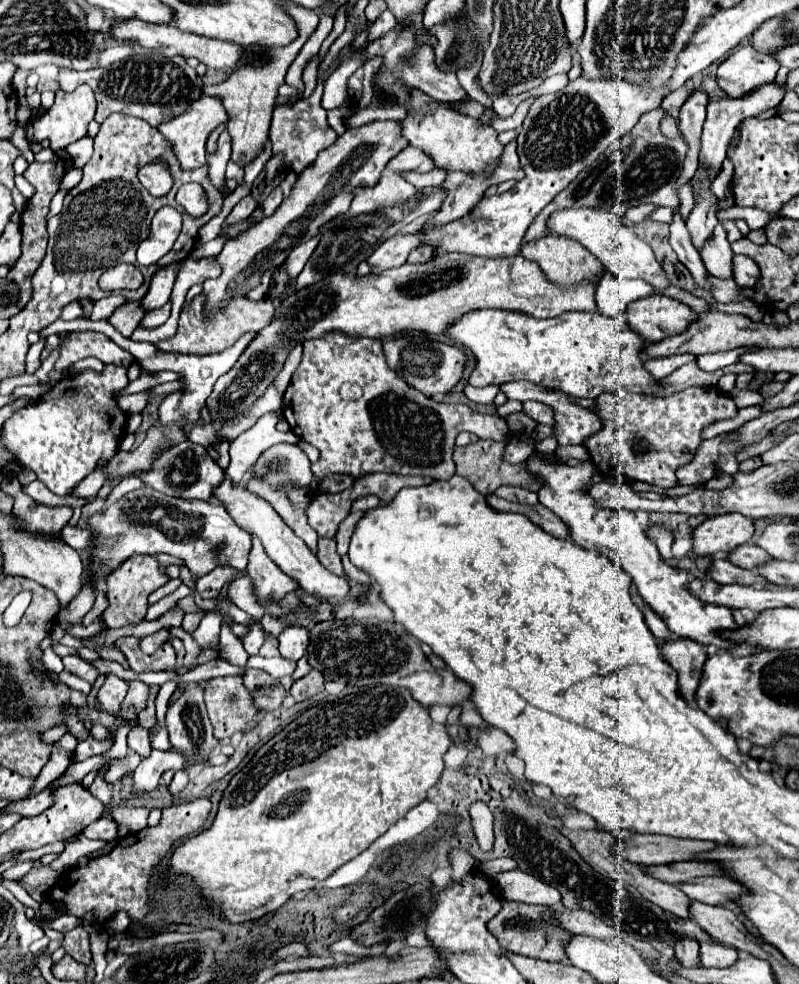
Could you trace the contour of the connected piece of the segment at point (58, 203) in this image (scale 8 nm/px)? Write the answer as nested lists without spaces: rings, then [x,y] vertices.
[[[62,189],[59,190],[56,195],[53,197],[51,203],[50,203],[50,209],[49,213],[47,215],[47,220],[55,215],[57,213],[61,212],[61,209],[63,207],[63,201],[66,196],[66,194],[69,192],[70,189]]]

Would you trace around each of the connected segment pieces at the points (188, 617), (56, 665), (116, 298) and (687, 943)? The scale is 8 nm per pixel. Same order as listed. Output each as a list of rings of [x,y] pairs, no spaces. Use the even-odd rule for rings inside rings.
[[[203,609],[199,611],[199,613],[185,613],[185,617],[183,617],[183,631],[187,631],[187,633],[193,633],[197,627],[199,627],[199,621],[203,619]]]
[[[47,648],[43,652],[43,659],[41,659],[41,667],[50,674],[59,674],[63,671],[63,663],[61,657],[53,651],[52,648]]]
[[[109,295],[105,299],[99,299],[95,303],[95,313],[91,317],[93,319],[109,319],[115,313],[115,309],[119,309],[125,303],[127,303],[127,299],[121,295]]]
[[[683,935],[675,941],[675,957],[685,967],[699,967],[699,943],[693,937]]]

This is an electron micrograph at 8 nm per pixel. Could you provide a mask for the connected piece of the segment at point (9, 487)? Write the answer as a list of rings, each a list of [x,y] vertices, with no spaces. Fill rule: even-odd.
[[[5,479],[1,489],[15,499],[13,511],[23,521],[21,525],[31,531],[45,531],[45,533],[59,533],[73,515],[71,507],[49,507],[43,503],[33,501],[29,495],[21,491],[21,483],[17,479]]]

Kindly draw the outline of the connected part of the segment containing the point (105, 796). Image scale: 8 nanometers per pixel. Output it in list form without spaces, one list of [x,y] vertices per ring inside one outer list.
[[[103,767],[101,771],[99,771],[99,775],[97,775],[97,779],[93,781],[93,785],[91,785],[91,793],[97,797],[97,799],[101,799],[105,805],[111,801],[111,787],[105,783],[105,779],[103,779],[103,775],[105,775],[105,771],[107,771],[107,767]]]

